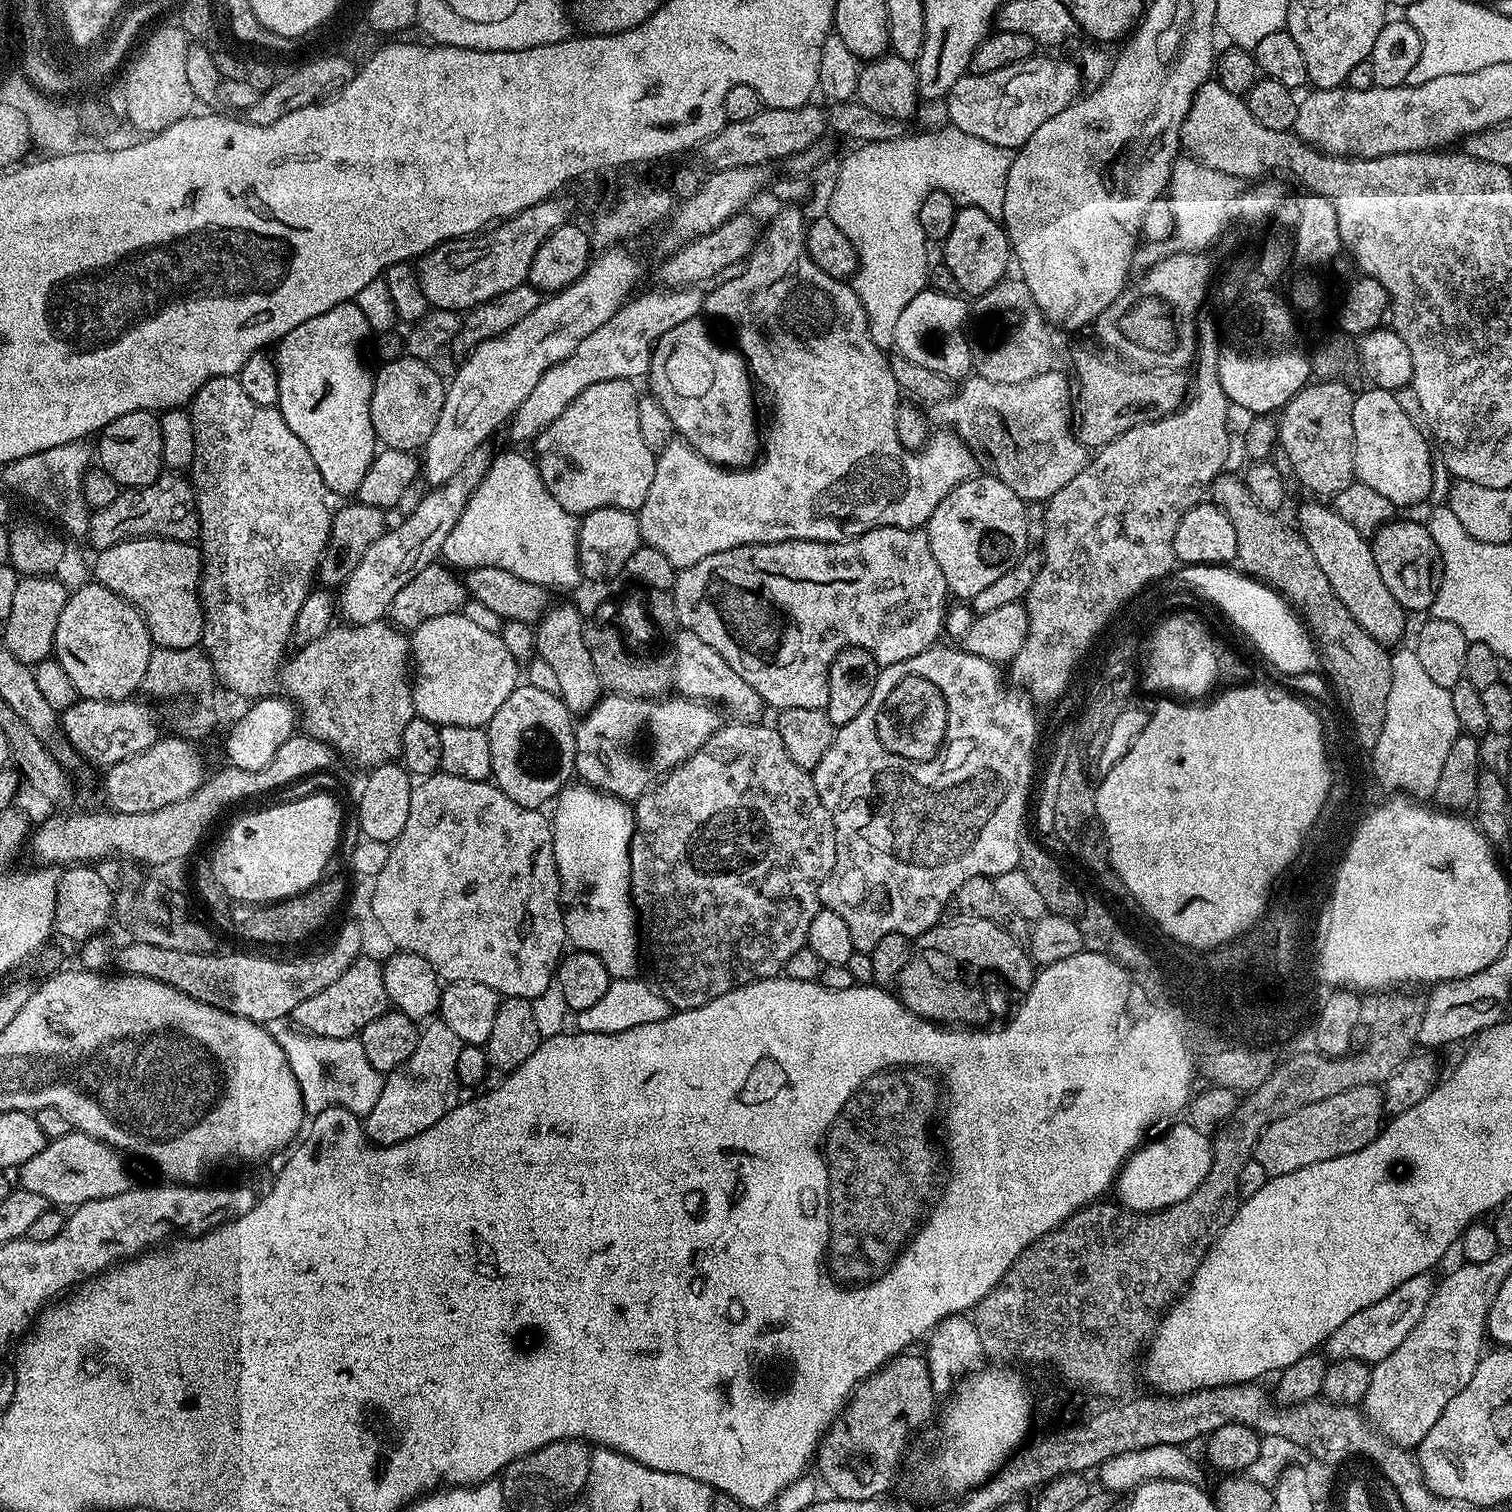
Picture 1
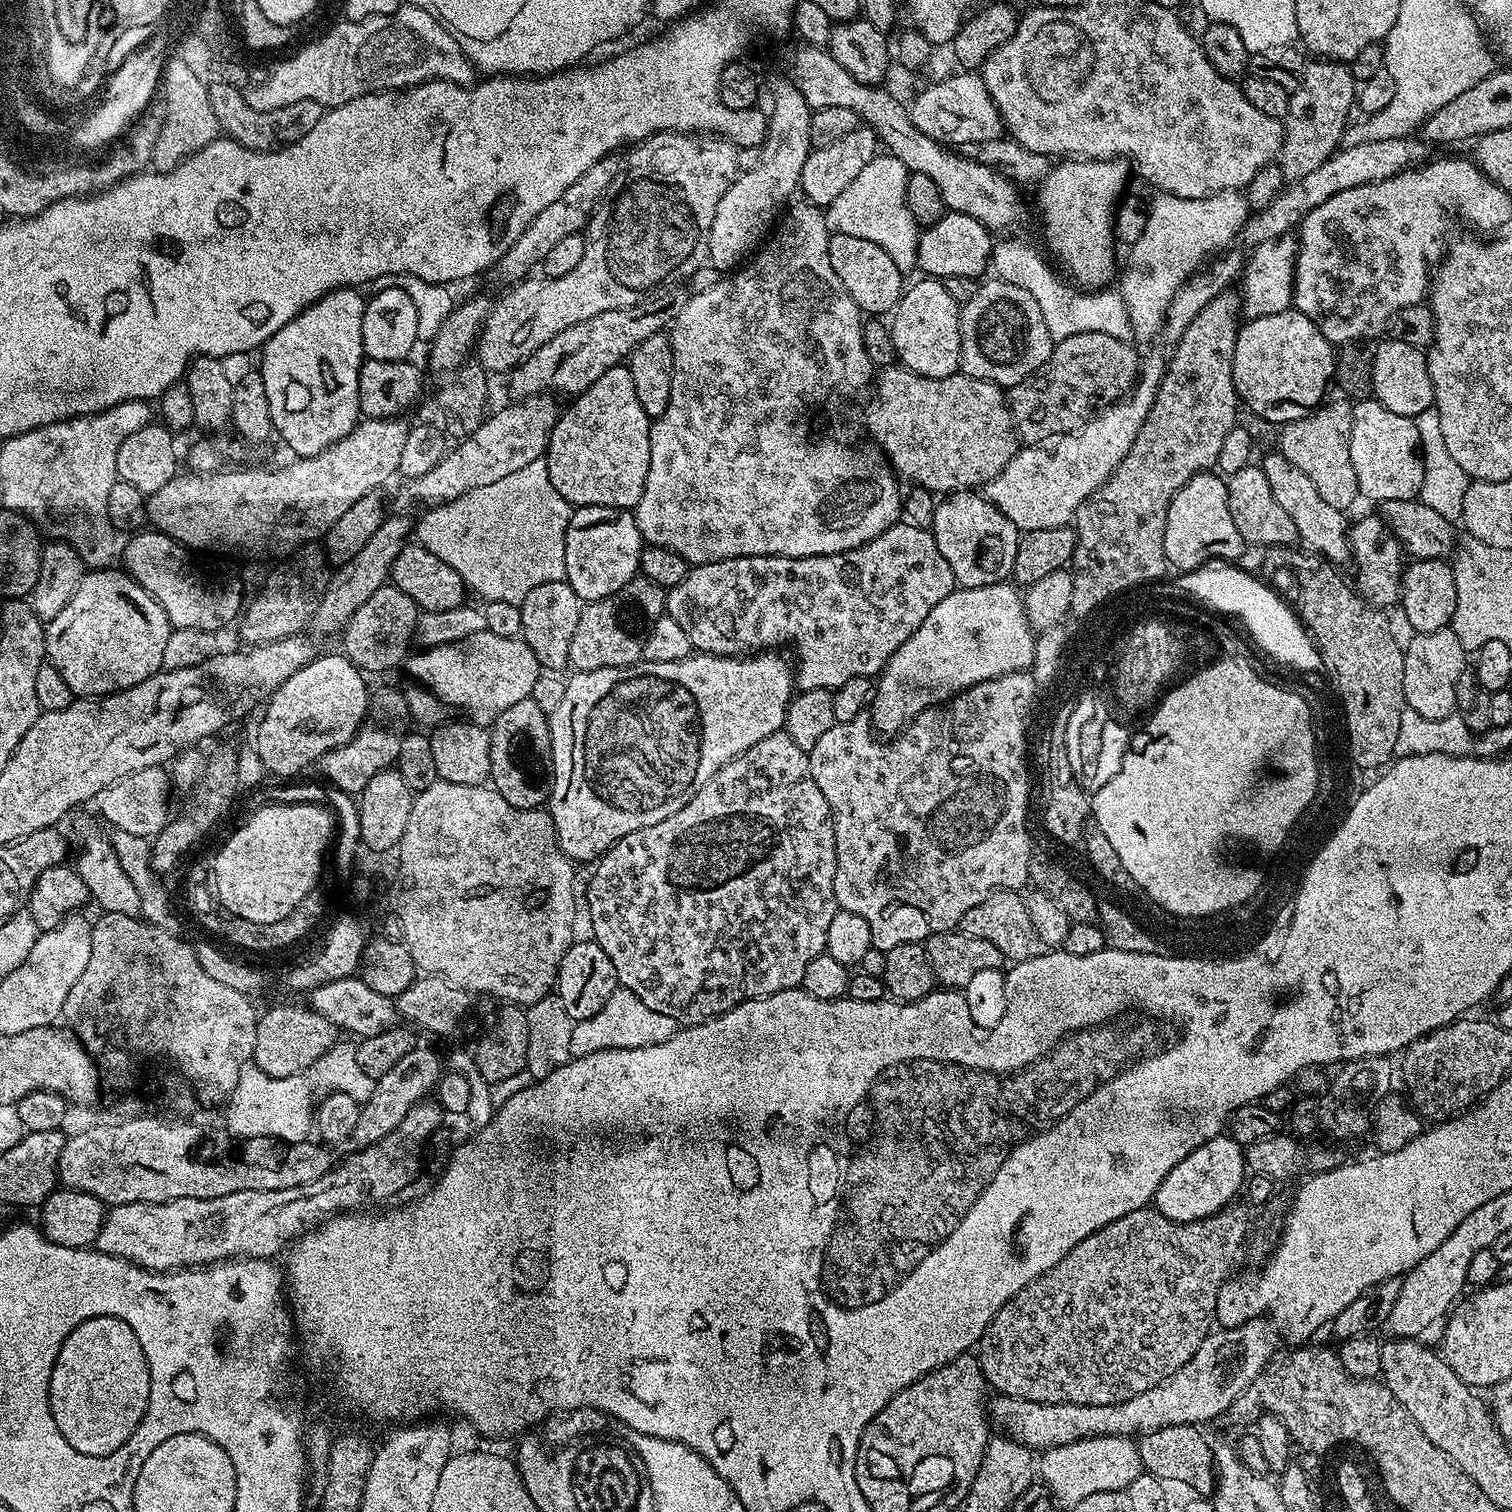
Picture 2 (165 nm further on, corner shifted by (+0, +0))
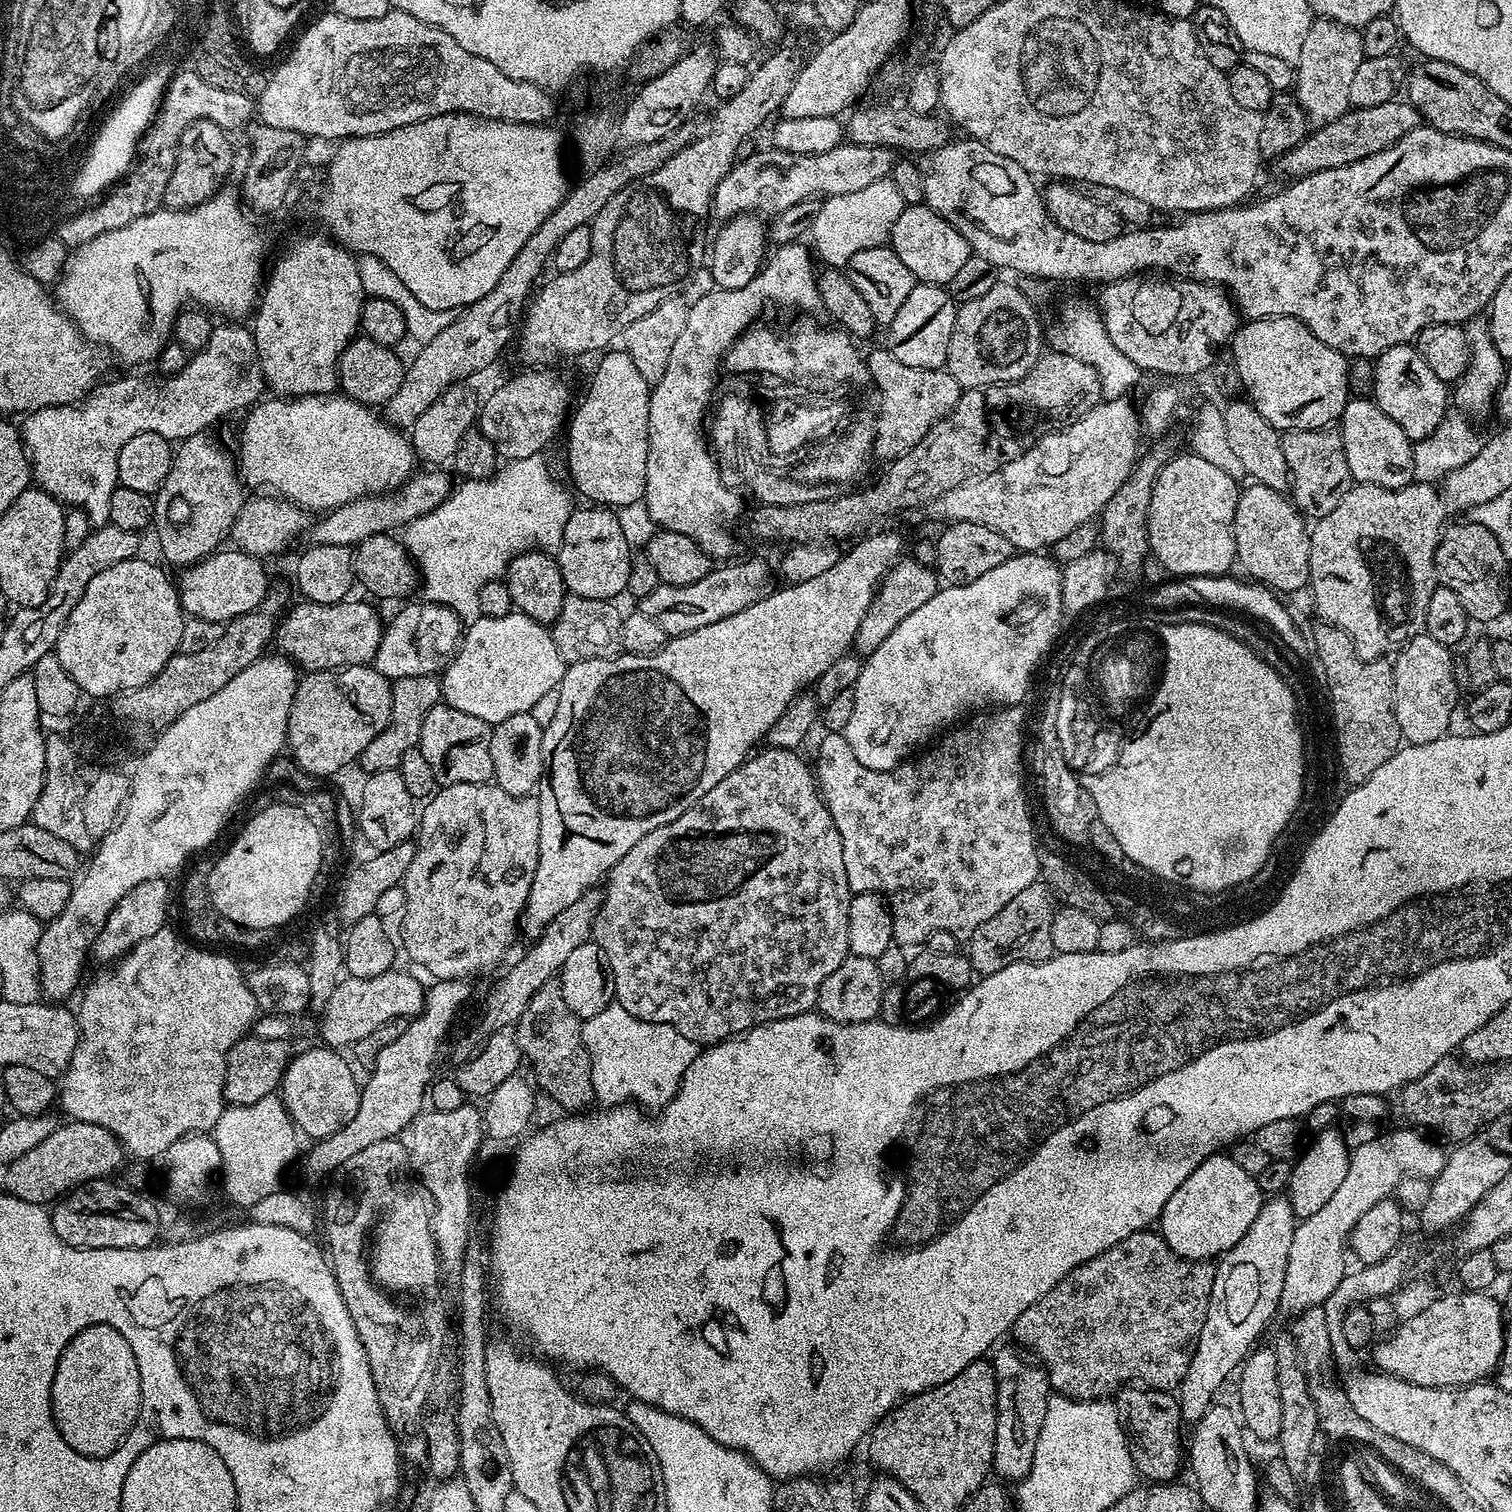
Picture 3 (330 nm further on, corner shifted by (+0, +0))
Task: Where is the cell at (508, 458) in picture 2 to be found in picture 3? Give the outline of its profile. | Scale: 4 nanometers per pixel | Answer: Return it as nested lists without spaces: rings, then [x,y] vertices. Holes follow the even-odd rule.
[[[444,470],[417,471],[399,488],[390,492],[381,492],[378,496],[363,496],[358,500],[351,500],[341,508],[334,508],[331,512],[321,515],[320,520],[311,525],[310,538],[312,544],[326,546],[355,546],[360,541],[371,536],[383,536],[403,529],[412,520],[422,518],[422,514],[430,514],[453,491],[454,484],[448,481]]]

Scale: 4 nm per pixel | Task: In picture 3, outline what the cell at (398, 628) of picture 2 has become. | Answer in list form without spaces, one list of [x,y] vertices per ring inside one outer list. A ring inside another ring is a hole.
[[[349,598],[338,603],[318,604],[301,601],[279,619],[274,642],[285,657],[303,671],[326,672],[359,664],[371,665],[382,642],[385,621],[367,604],[369,601]]]

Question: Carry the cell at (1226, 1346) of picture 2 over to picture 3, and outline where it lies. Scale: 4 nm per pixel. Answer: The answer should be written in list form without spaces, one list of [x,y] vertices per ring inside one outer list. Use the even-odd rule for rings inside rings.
[[[1403,1127],[1384,1132],[1381,1136],[1373,1135],[1357,1148],[1351,1149],[1349,1169],[1338,1190],[1327,1199],[1322,1210],[1297,1223],[1294,1242],[1290,1242],[1290,1262],[1286,1262],[1286,1282],[1282,1282],[1281,1313],[1299,1314],[1321,1307],[1324,1300],[1330,1298],[1334,1286],[1342,1282],[1346,1271],[1344,1248],[1346,1252],[1354,1226],[1362,1214],[1378,1206],[1378,1202],[1389,1199],[1404,1177],[1435,1178],[1442,1170],[1446,1159],[1445,1149],[1431,1144],[1427,1140],[1429,1137],[1415,1127]]]

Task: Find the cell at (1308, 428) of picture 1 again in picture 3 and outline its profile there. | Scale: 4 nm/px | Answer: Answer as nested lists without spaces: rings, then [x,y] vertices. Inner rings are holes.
[[[1332,426],[1310,430],[1288,430],[1281,435],[1280,441],[1282,454],[1286,454],[1292,503],[1308,518],[1330,514],[1330,510],[1338,506],[1340,499],[1354,483],[1350,466],[1346,462],[1344,439],[1340,437],[1339,431]]]

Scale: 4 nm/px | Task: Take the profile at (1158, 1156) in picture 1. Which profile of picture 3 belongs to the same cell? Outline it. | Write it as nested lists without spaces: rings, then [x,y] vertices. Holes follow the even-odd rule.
[[[1217,1154],[1206,1158],[1206,1162],[1202,1162],[1202,1166],[1198,1166],[1198,1170],[1194,1170],[1194,1174],[1190,1174],[1190,1178],[1186,1178],[1186,1182],[1182,1182],[1182,1186],[1178,1186],[1174,1194],[1170,1194],[1170,1202],[1166,1202],[1158,1221],[1158,1231],[1170,1250],[1174,1250],[1174,1254],[1187,1260],[1211,1261],[1229,1252],[1240,1241],[1242,1234],[1250,1230],[1265,1199],[1265,1193],[1261,1192],[1255,1176],[1246,1174],[1246,1170],[1242,1170],[1242,1166],[1238,1166],[1231,1155]]]

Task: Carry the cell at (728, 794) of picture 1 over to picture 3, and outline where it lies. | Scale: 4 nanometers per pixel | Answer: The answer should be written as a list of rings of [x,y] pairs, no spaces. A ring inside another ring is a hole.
[[[768,746],[765,749],[765,752],[749,755],[744,763],[726,774],[714,790],[706,790],[700,803],[690,806],[686,814],[674,818],[674,822],[666,822],[666,826],[658,826],[658,830],[650,830],[642,842],[630,846],[630,850],[622,854],[606,877],[603,900],[593,922],[591,939],[604,953],[612,971],[615,1003],[621,1004],[636,1020],[665,1024],[678,1030],[682,1038],[690,1038],[690,1042],[697,1046],[721,1044],[731,1036],[738,1036],[771,1020],[813,1011],[822,982],[826,982],[826,978],[838,970],[850,954],[850,902],[854,894],[846,882],[838,826],[834,826],[834,818],[830,818],[830,810],[824,804],[809,761],[807,764],[799,756],[799,751],[790,748]]]

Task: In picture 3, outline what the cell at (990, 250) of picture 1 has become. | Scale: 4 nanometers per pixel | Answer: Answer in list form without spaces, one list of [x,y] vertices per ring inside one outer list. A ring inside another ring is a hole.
[[[927,203],[909,204],[902,210],[902,214],[898,214],[898,222],[894,222],[892,227],[890,246],[910,269],[910,274],[914,274],[922,284],[947,286],[950,278],[958,274],[959,268],[970,255],[966,238],[962,238],[962,234],[958,234],[958,230],[933,208],[929,208]]]

